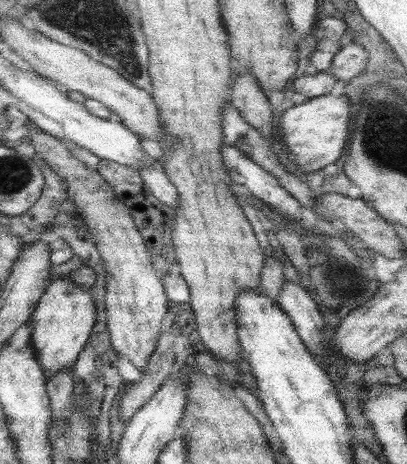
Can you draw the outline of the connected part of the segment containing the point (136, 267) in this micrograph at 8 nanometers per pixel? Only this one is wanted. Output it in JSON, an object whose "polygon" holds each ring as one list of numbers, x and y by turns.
{"polygon":[[33,122,25,123,35,154,41,156,47,166,63,177,67,184,68,198,73,200,83,224,87,226,99,251,103,268,108,274,105,285,106,326,110,343,118,355,127,357,137,369,145,371,145,365,157,345,161,321,169,311,163,277,153,268,151,257,143,237,135,225,129,208,118,199,111,185,97,171,91,173,85,163,77,161,71,151,56,137,49,135]]}

